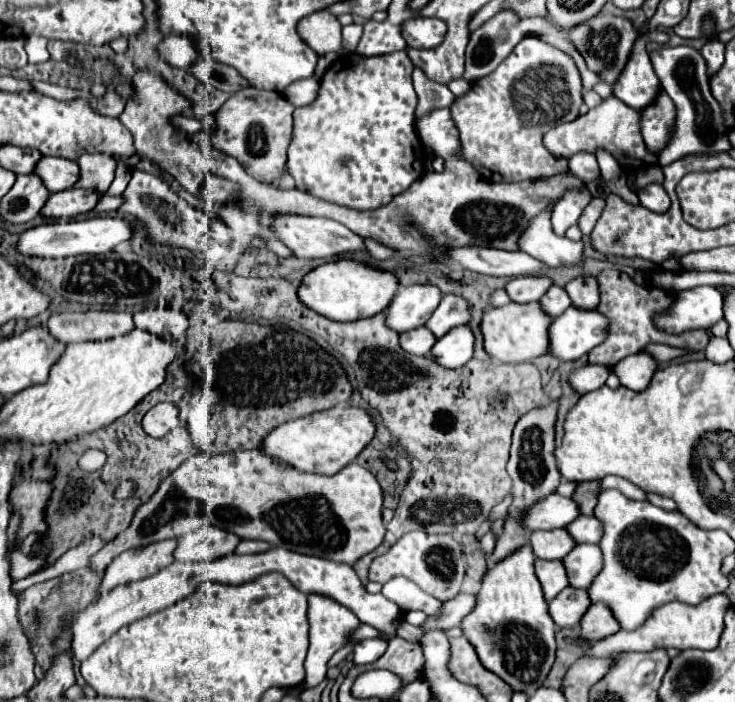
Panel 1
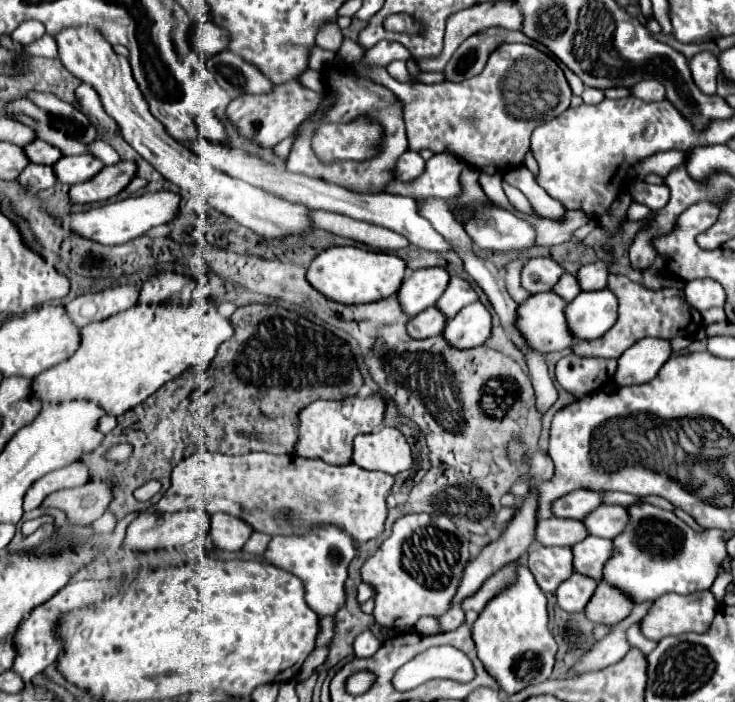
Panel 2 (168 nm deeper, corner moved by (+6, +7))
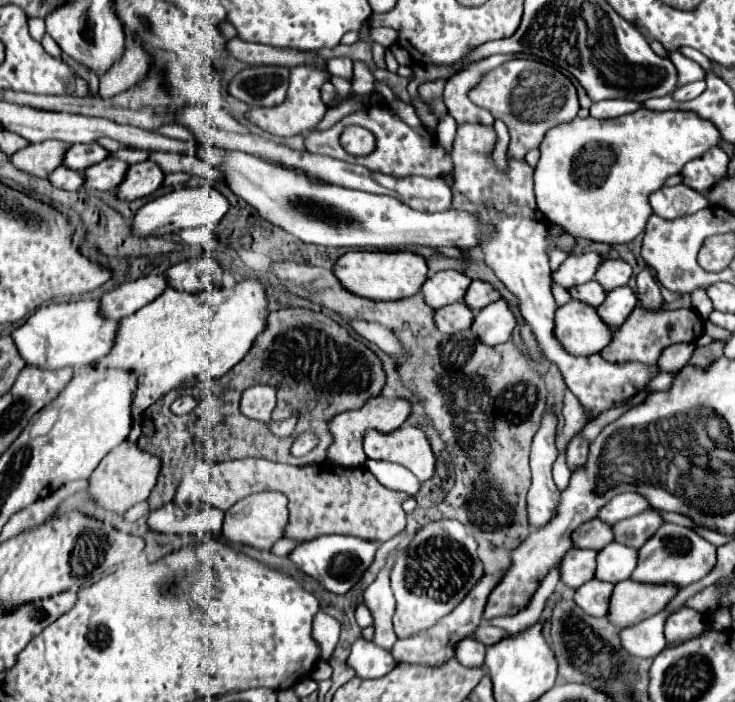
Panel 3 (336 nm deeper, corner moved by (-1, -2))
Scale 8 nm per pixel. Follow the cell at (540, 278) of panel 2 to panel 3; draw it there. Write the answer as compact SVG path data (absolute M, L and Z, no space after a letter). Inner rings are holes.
M591 251L591 253L581 253L581 255L571 255L563 261L563 265L559 267L559 271L553 273L553 279L571 289L575 285L581 285L581 283L587 283L587 281L593 281L595 279L595 273L599 269L599 265L603 263L601 255Z

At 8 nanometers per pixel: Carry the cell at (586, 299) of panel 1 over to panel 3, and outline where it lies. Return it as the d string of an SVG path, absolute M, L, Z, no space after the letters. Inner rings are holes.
M609 259L599 267L595 279L605 287L605 291L627 285L631 279L631 265L623 259Z

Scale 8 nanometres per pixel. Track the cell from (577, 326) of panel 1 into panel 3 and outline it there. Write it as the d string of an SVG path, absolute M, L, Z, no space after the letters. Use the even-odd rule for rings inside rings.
M617 287L607 293L605 303L599 305L597 311L599 311L599 315L603 315L601 319L607 325L619 329L621 323L627 319L627 315L631 315L635 305L637 305L635 291L631 287Z

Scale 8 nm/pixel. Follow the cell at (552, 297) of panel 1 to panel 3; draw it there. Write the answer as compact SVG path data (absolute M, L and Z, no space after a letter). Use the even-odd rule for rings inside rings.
M587 281L587 283L579 285L579 287L571 287L569 293L571 293L573 299L585 301L585 303L589 303L593 307L599 307L605 301L605 295L607 295L605 289L597 281Z

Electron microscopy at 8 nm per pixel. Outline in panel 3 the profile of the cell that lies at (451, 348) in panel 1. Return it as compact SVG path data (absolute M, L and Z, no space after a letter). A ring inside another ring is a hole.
M499 299L475 315L473 333L487 345L499 345L511 339L517 327L517 317L505 299Z

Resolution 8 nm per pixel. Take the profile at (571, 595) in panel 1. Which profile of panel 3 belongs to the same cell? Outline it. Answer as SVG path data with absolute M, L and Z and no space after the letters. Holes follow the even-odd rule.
M591 579L575 591L575 603L593 617L609 615L609 599L613 593L613 583L605 583L599 579Z

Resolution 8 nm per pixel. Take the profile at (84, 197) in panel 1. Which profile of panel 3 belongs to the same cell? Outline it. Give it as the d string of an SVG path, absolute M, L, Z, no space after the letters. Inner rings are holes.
M143 161L143 163L131 165L125 181L117 189L117 195L125 201L141 199L145 195L155 193L161 187L163 177L165 173L161 171L159 165L155 165L155 161Z

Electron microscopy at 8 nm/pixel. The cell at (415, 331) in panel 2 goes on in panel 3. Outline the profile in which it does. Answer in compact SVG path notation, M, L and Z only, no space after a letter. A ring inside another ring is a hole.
M459 301L447 307L437 309L435 313L435 323L439 327L439 331L443 333L455 333L455 331L463 331L467 327L473 325L473 311L467 307L467 303Z

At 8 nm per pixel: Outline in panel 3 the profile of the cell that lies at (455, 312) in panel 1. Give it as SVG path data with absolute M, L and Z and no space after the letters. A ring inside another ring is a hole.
M475 279L475 281L469 285L467 293L465 293L465 303L477 313L477 311L481 311L483 307L487 307L489 303L497 301L499 297L501 297L499 291L497 291L491 283Z

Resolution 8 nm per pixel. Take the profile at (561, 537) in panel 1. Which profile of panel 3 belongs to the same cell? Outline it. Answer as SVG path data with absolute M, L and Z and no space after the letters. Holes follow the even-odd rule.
M591 519L589 523L583 523L575 533L573 533L573 541L575 547L581 549L603 549L605 545L609 545L615 539L613 533L613 525L611 523L603 523L601 519Z

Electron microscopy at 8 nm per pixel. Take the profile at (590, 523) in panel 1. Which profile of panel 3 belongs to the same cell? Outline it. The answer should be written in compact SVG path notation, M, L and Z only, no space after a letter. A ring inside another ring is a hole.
M649 509L645 513L639 513L635 517L623 519L619 523L613 525L615 529L615 541L627 545L627 547L643 547L643 543L647 539L651 539L651 535L655 535L655 531L663 525L661 515L655 509Z

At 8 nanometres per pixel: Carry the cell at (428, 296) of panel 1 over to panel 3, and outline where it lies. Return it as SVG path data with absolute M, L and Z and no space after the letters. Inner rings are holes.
M449 269L449 271L439 271L431 275L421 287L421 293L427 305L431 305L433 309L439 309L461 301L469 285L471 285L471 279L465 273Z

